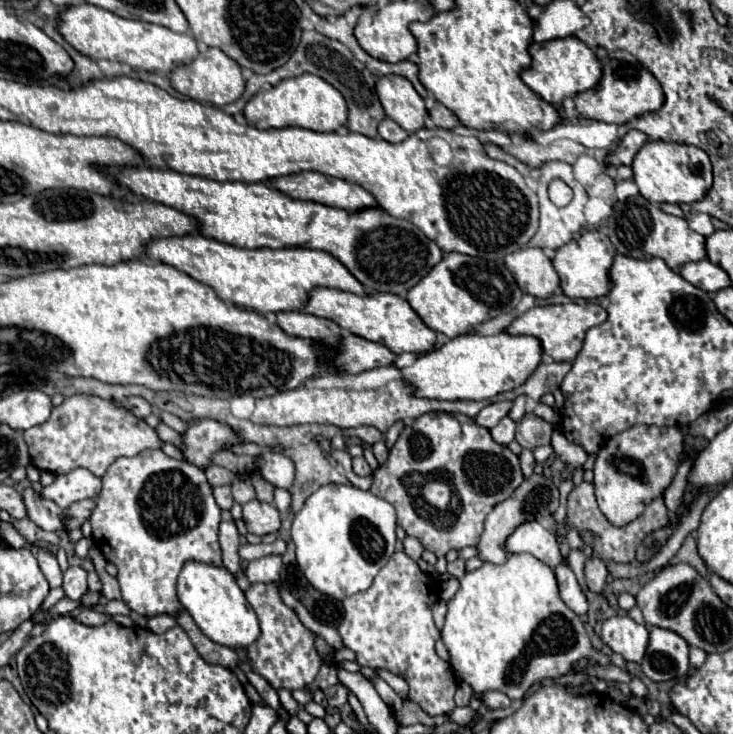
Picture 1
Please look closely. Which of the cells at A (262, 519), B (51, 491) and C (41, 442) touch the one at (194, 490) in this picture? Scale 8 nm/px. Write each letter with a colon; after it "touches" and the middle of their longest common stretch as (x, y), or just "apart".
A: apart
B: touches (101, 487)
C: touches (130, 456)

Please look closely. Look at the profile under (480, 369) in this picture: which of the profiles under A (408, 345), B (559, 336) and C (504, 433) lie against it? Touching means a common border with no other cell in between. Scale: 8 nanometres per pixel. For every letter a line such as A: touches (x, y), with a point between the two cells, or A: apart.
A: touches (425, 352)
B: touches (529, 335)
C: apart

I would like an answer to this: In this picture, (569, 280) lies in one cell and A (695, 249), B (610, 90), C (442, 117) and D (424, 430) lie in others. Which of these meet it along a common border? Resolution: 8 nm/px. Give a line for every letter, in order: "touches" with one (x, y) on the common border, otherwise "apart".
A: touches (610, 241)
B: apart
C: apart
D: apart

